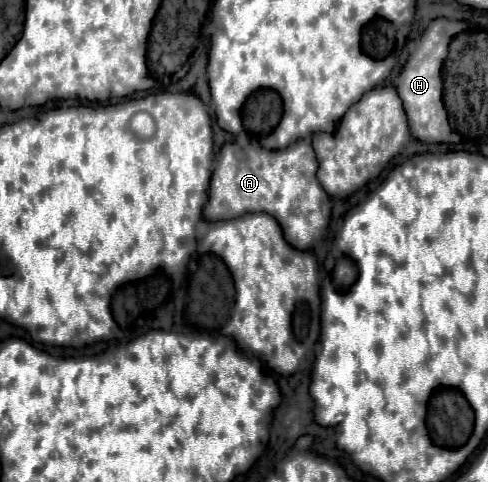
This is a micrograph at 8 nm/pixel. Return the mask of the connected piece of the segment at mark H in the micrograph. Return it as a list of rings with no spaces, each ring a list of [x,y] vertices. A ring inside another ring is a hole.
[[[436,19],[429,24],[423,32],[424,34],[418,39],[406,43],[411,51],[405,67],[401,69],[399,77],[395,79],[395,87],[403,101],[403,109],[407,113],[409,131],[421,143],[445,143],[451,135],[447,113],[445,113],[445,107],[441,101],[441,91],[443,91],[441,71],[453,37],[466,30],[467,27],[468,24],[465,21]]]

